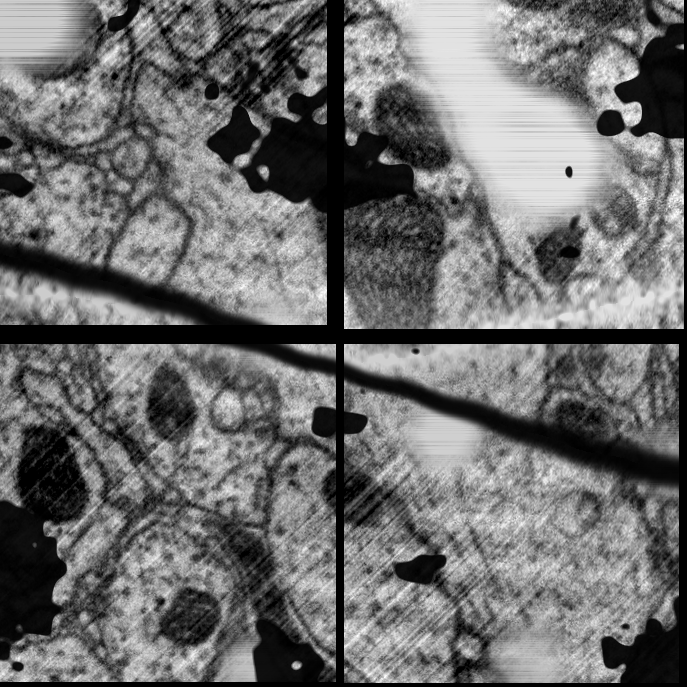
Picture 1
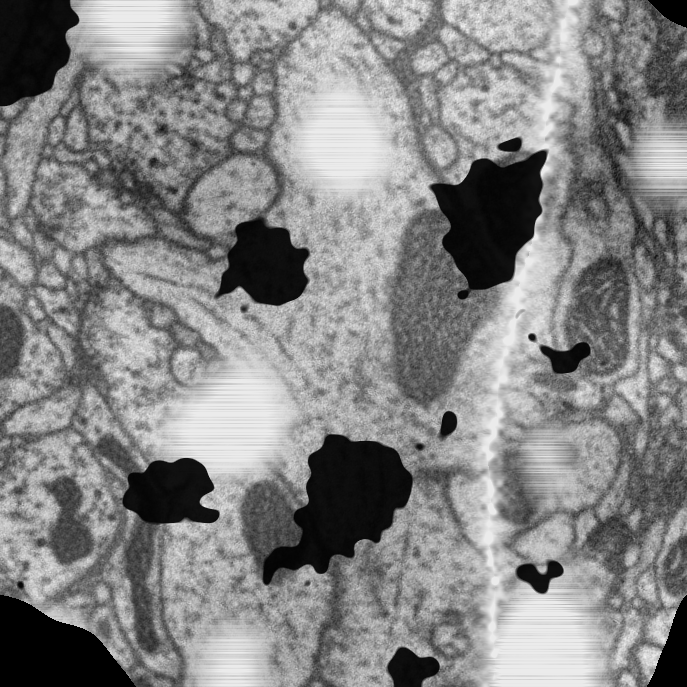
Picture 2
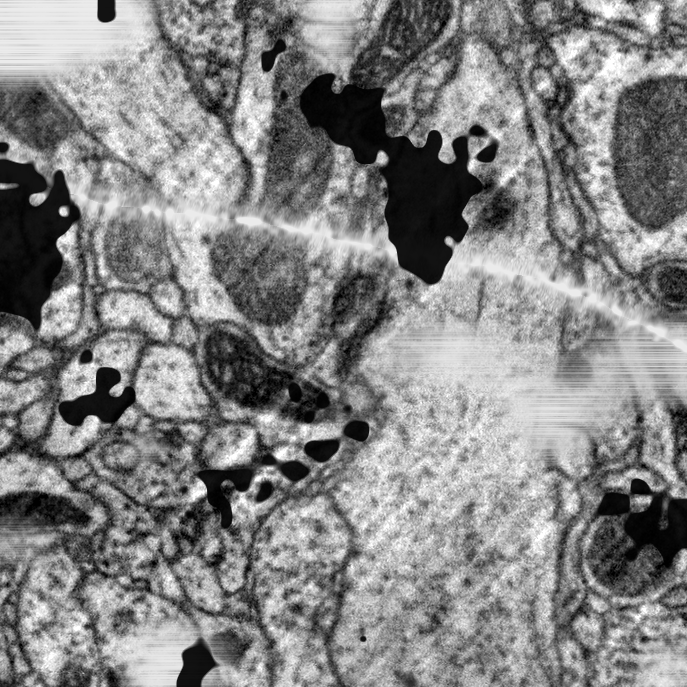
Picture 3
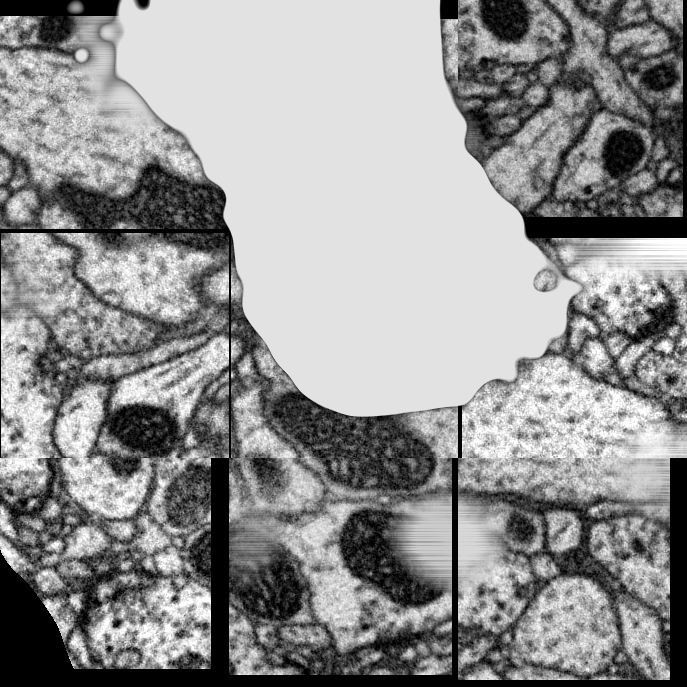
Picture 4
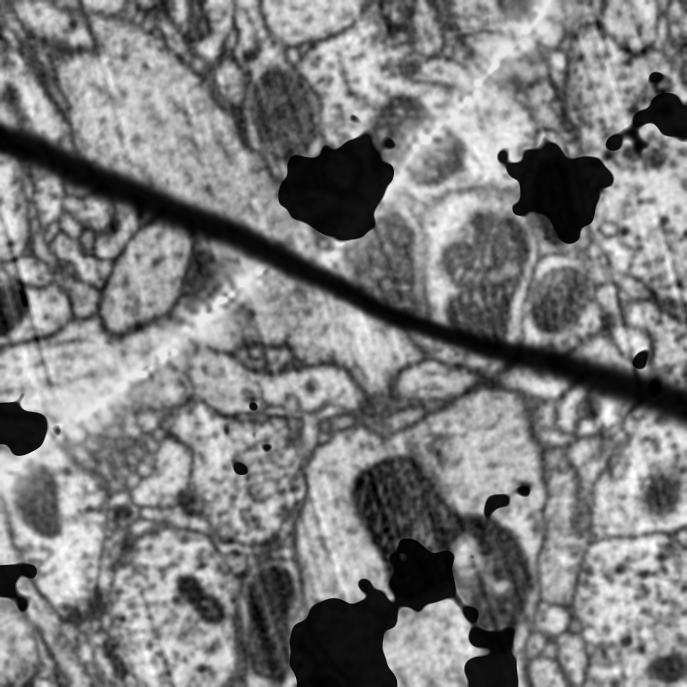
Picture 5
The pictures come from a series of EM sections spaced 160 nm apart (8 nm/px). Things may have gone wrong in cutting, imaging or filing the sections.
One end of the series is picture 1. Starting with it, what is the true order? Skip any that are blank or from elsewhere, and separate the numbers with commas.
1, 2, 4, 5, 3

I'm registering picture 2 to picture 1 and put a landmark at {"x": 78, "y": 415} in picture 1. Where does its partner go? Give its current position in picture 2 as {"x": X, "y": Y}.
{"x": 50, "y": 312}

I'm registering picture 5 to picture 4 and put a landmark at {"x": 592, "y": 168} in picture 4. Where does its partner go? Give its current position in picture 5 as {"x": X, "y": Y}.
{"x": 44, "y": 309}

